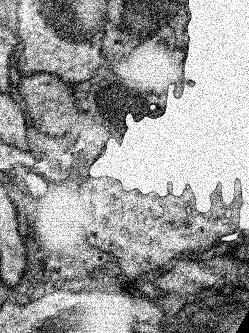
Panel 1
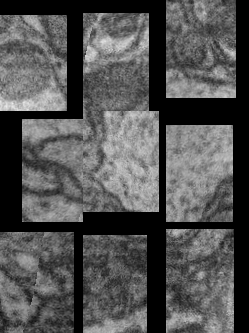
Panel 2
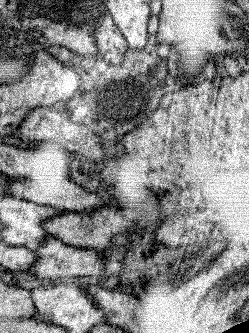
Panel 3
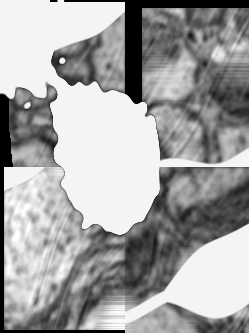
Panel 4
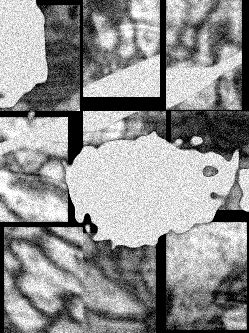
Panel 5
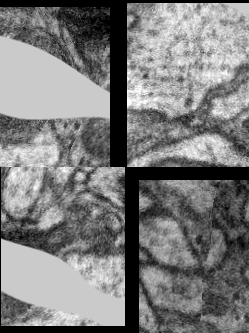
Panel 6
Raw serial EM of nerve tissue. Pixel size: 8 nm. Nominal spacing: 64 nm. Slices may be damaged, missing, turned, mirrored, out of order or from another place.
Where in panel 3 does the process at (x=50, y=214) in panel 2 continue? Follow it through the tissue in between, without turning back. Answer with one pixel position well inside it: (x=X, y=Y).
(x=95, y=230)

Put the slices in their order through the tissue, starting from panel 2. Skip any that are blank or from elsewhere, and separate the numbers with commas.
2, 4, 1, 6, 3, 5

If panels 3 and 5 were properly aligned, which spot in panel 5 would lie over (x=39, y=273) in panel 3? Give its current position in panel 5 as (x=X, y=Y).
(x=37, y=331)

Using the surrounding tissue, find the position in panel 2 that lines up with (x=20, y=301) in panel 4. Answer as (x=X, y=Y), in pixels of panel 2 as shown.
(x=149, y=206)

